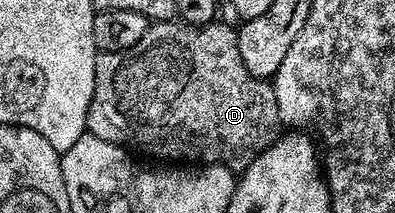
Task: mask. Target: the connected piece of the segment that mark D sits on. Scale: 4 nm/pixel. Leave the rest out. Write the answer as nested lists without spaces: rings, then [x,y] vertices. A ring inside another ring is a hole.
[[[152,22],[149,23],[146,34],[130,50],[121,52],[101,52],[96,57],[96,69],[94,70],[94,94],[88,111],[87,131],[93,136],[102,138],[111,144],[118,144],[125,149],[137,148],[148,156],[157,156],[160,162],[183,162],[188,166],[203,166],[205,164],[221,164],[223,168],[229,168],[234,174],[239,174],[258,158],[281,135],[282,125],[280,111],[278,110],[278,98],[274,98],[274,90],[271,83],[263,76],[250,74],[246,70],[246,62],[242,62],[242,54],[238,50],[237,29],[228,24],[213,22],[193,26],[183,22]]]

